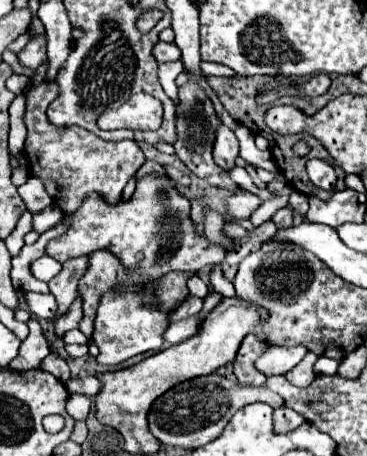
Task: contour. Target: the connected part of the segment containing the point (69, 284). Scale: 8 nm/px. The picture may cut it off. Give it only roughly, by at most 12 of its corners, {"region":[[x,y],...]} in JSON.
{"region":[[88,257],[66,261],[62,271],[48,281],[58,303],[56,321],[68,313],[76,299],[80,273]]}

